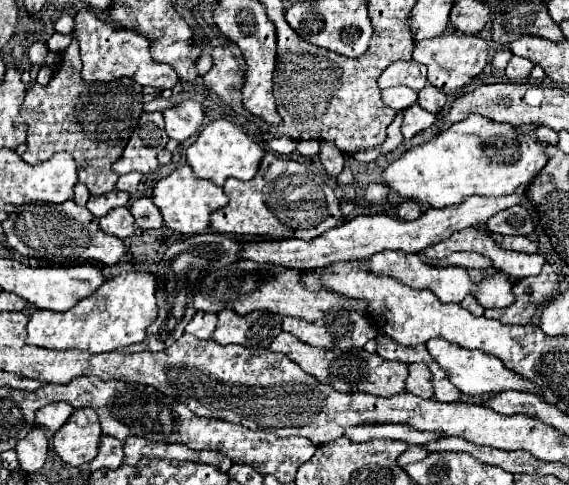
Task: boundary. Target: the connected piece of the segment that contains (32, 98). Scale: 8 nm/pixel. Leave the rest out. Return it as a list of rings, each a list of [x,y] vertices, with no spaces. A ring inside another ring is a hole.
[[[74,40],[64,54],[60,54],[60,66],[54,72],[48,86],[40,86],[38,82],[30,84],[26,90],[26,98],[20,108],[20,116],[28,126],[28,150],[20,156],[28,164],[40,164],[54,156],[56,152],[70,152],[78,164],[78,180],[88,186],[92,196],[100,196],[114,190],[118,174],[114,174],[112,164],[122,156],[130,134],[134,132],[138,118],[142,114],[142,86],[134,84],[130,78],[122,78],[110,84],[86,84],[80,78],[80,50],[78,42]]]

